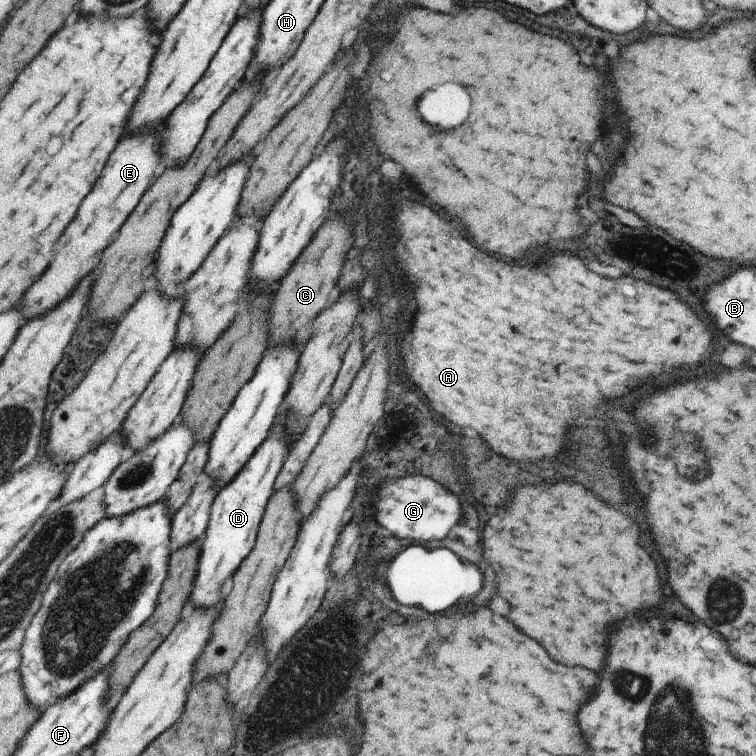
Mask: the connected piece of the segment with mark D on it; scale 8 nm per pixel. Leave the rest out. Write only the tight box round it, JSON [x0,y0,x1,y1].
[188,419,297,612]

